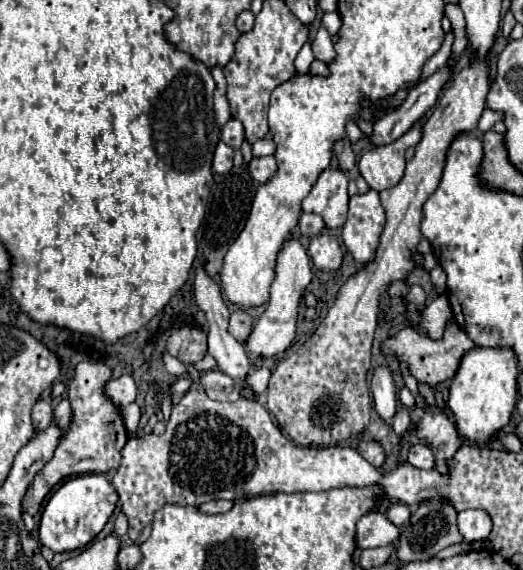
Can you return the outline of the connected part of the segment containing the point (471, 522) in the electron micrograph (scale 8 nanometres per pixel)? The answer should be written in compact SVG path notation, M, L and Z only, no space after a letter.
M462 510L458 514L458 528L466 542L480 542L488 538L492 522L484 510Z

